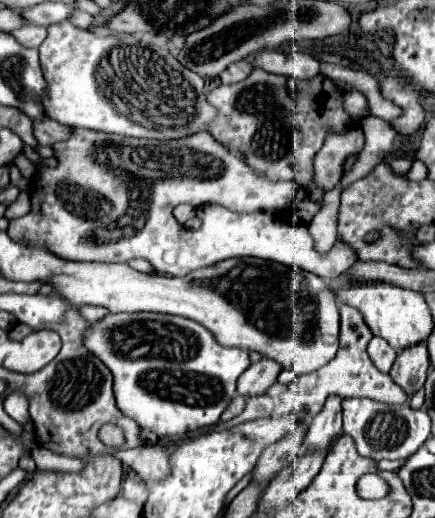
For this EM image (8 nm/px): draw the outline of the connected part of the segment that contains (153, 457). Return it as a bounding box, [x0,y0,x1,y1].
[114,442,168,482]

